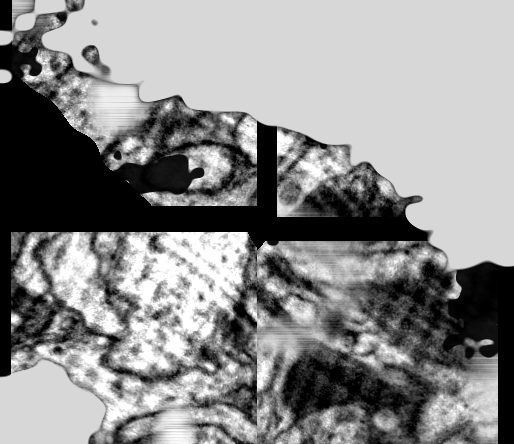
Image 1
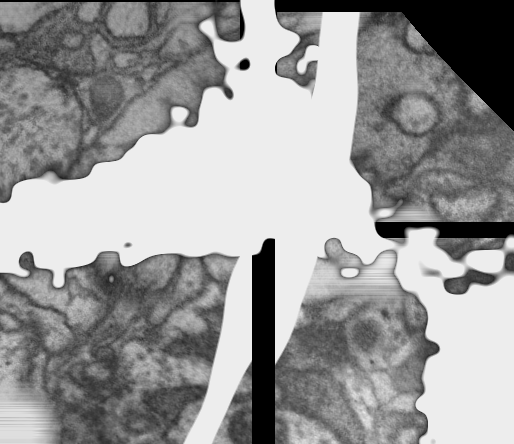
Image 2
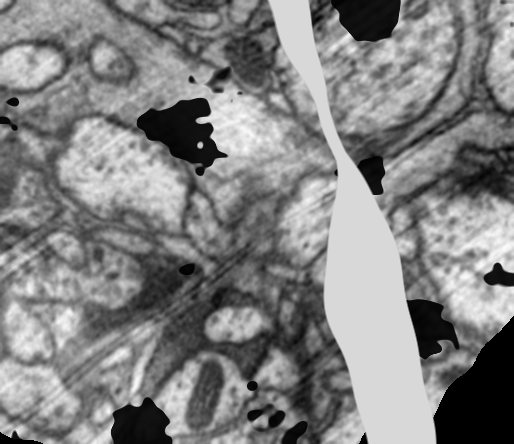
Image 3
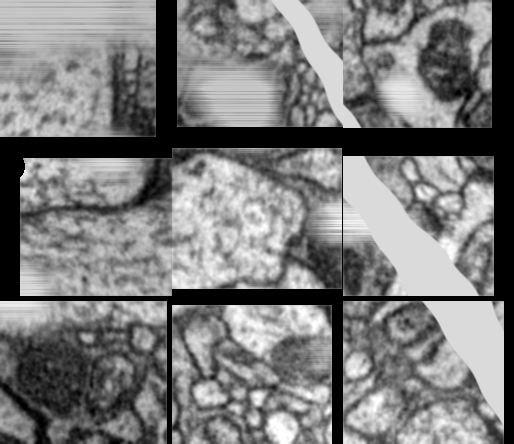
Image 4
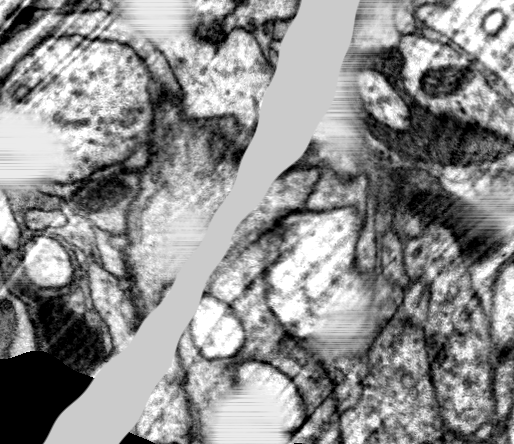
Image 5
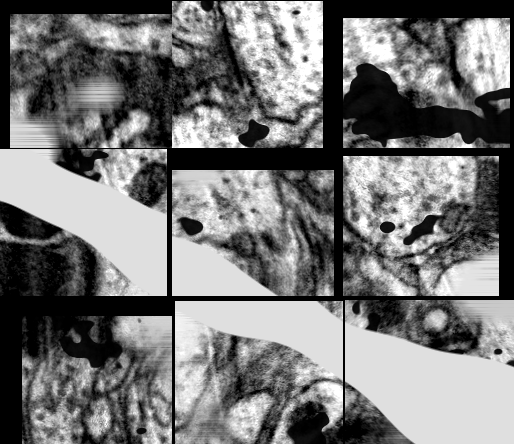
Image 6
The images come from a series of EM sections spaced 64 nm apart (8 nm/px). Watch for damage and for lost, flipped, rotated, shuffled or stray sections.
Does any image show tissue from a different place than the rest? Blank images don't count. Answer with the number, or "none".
4

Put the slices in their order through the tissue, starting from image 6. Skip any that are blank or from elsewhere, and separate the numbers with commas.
6, 1, 5, 3, 2

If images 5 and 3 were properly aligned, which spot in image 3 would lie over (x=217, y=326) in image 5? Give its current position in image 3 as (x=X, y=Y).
(x=112, y=64)

